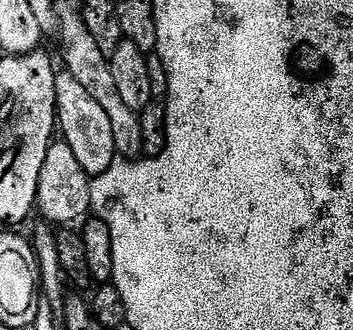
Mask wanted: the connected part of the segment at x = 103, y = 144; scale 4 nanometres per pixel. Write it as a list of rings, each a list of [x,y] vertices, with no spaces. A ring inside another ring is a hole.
[[[60,71],[56,75],[56,115],[62,139],[68,144],[70,151],[74,151],[74,156],[78,158],[78,163],[82,163],[89,178],[109,172],[113,161],[118,157],[114,130],[110,127],[110,115],[106,115],[106,111],[90,91],[78,79],[74,79],[69,71]]]

